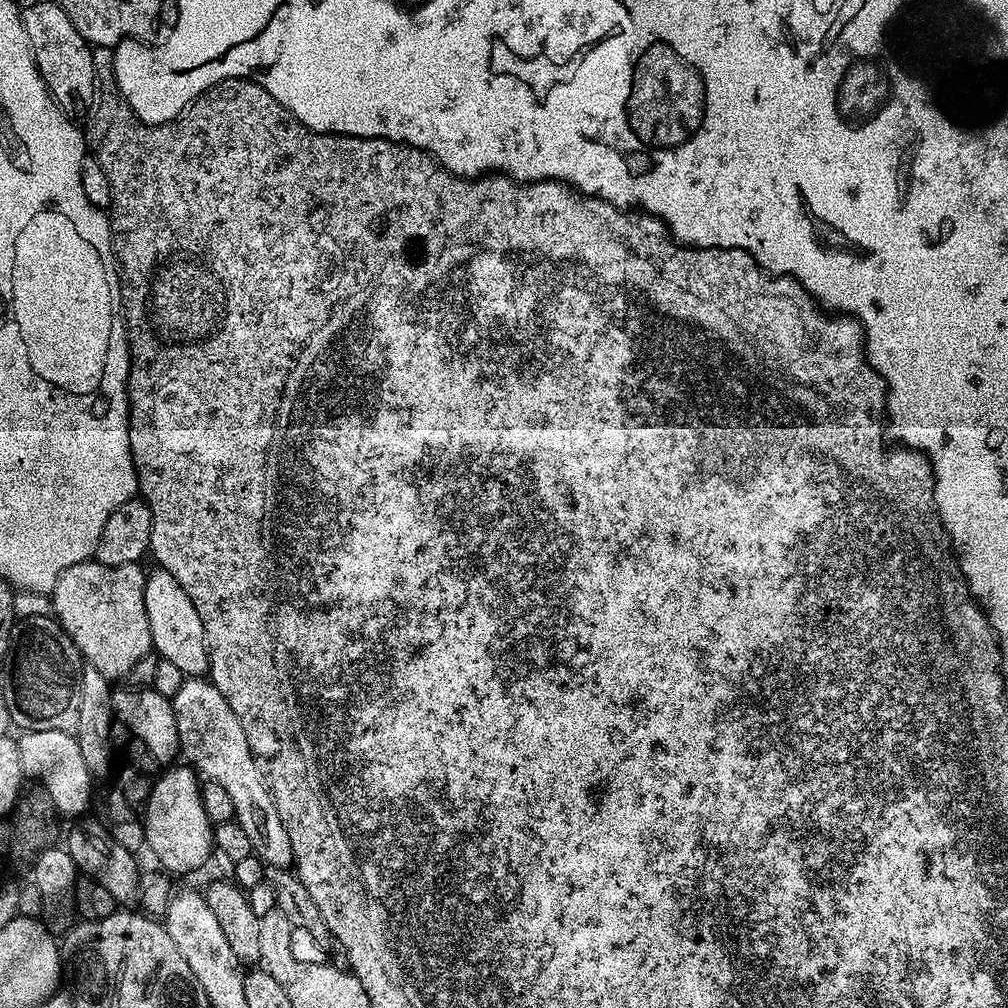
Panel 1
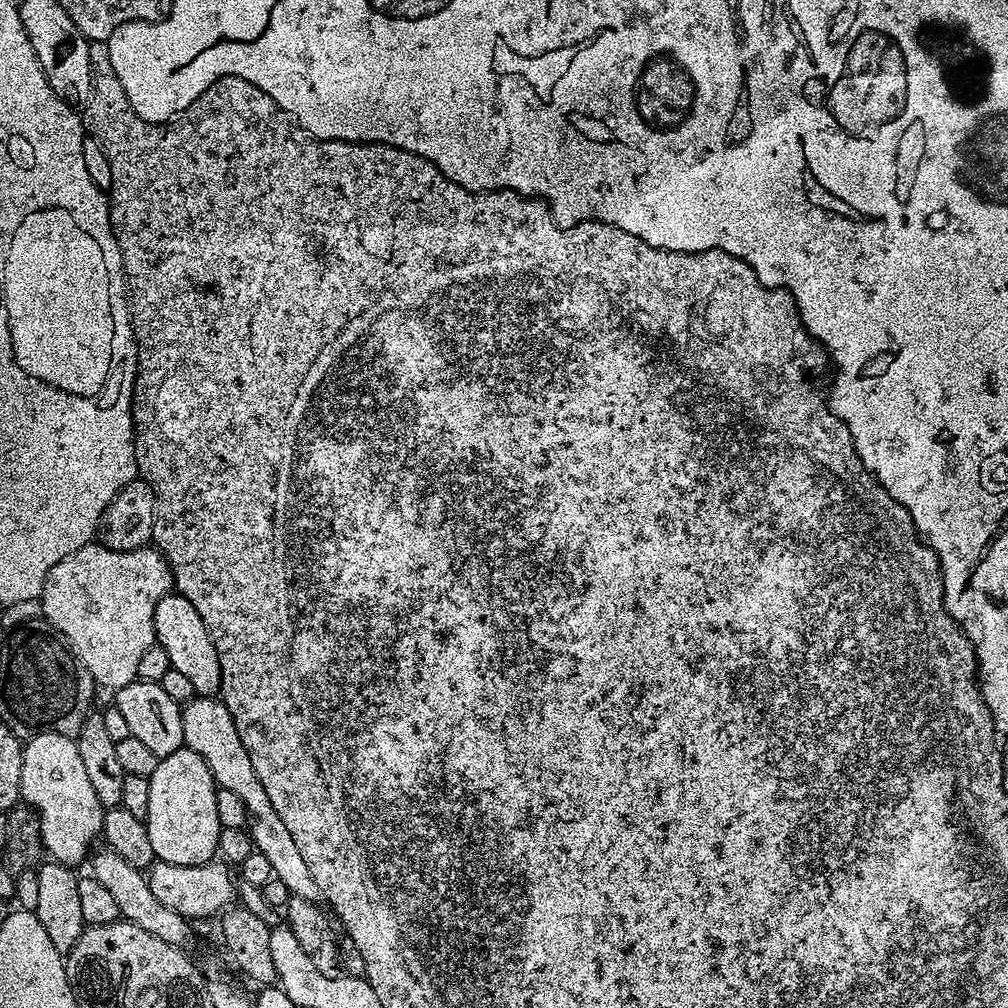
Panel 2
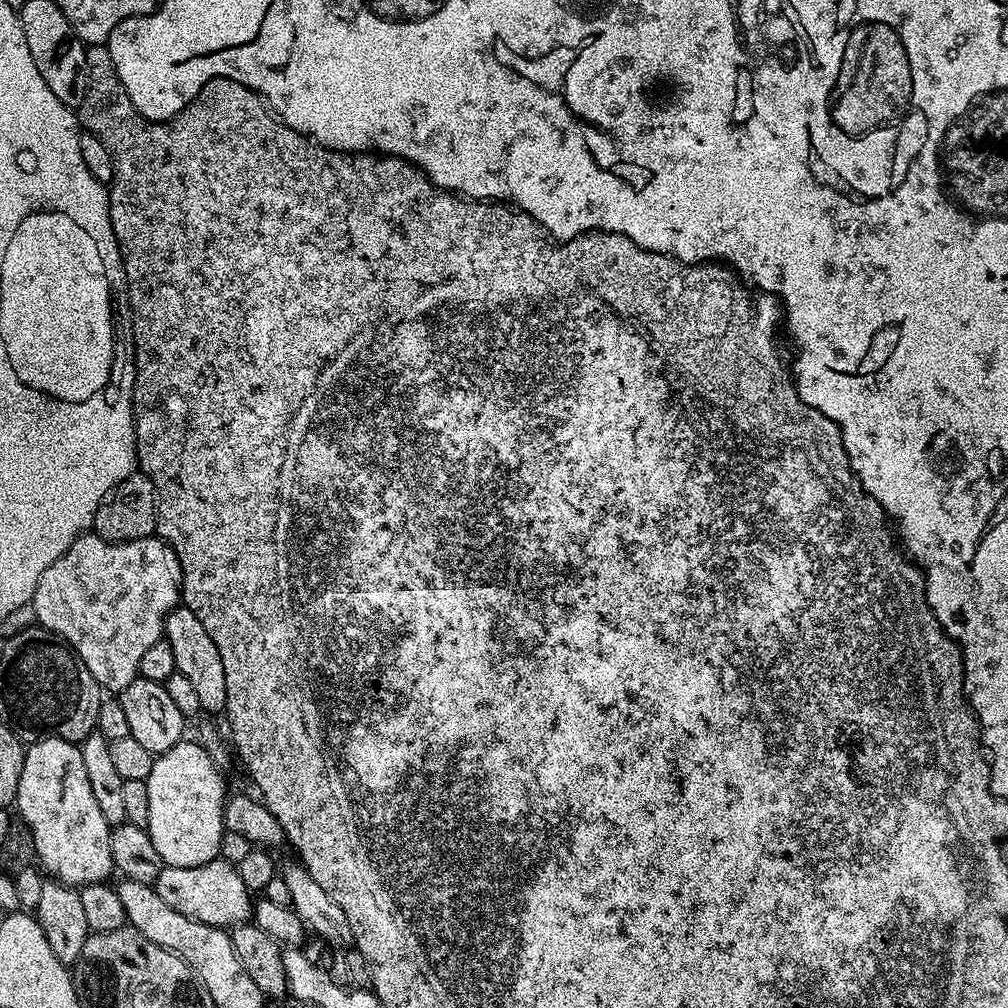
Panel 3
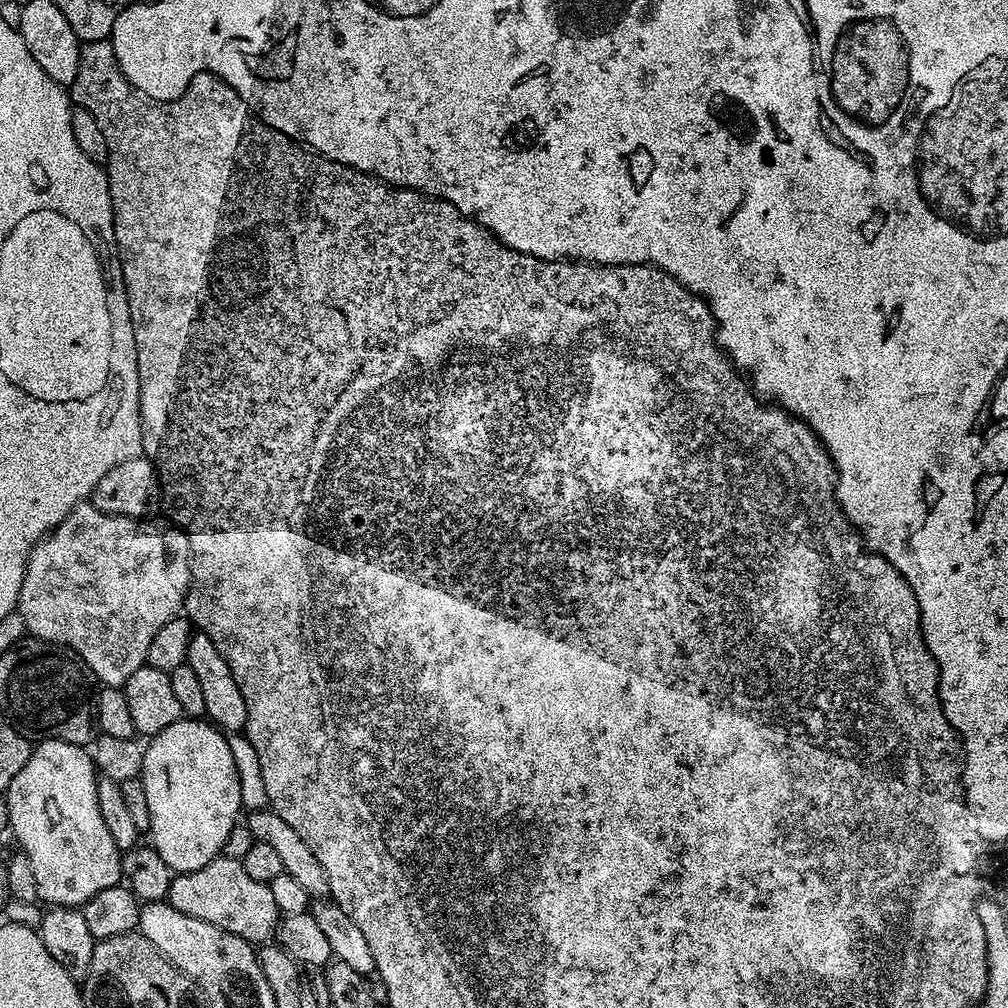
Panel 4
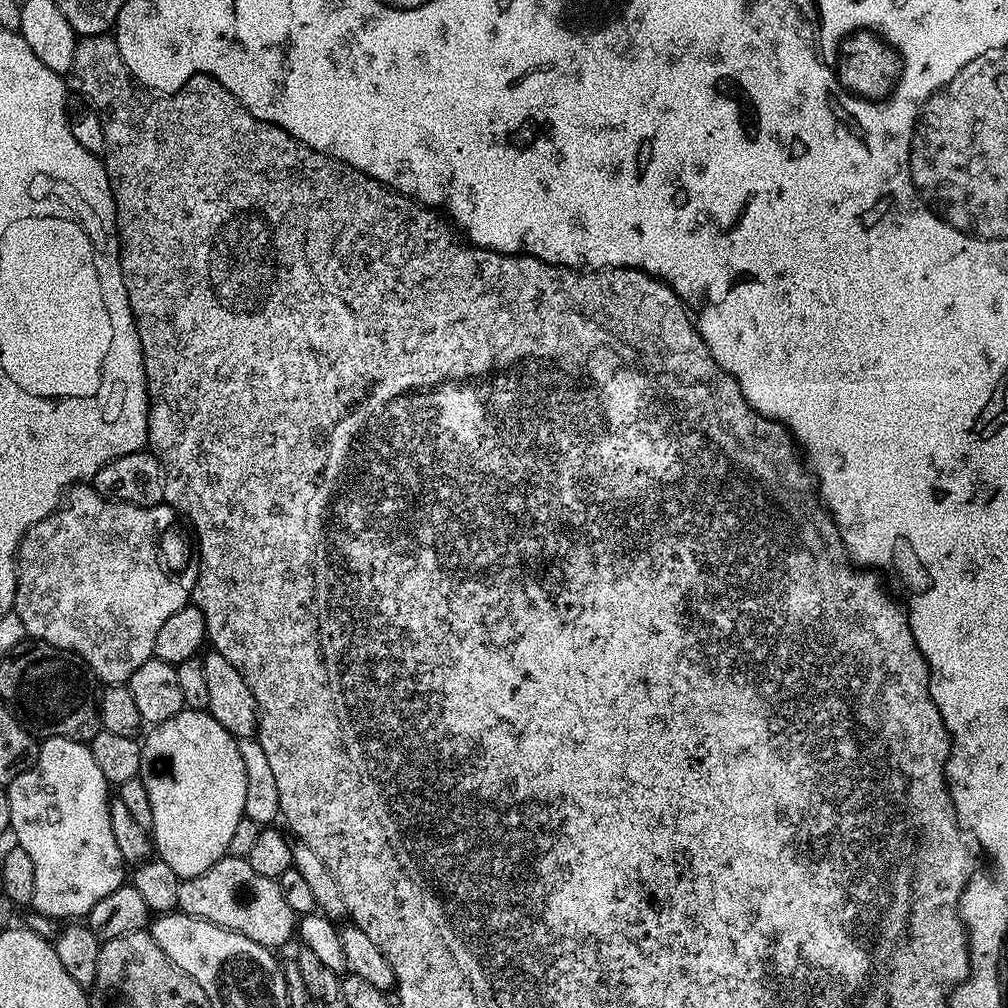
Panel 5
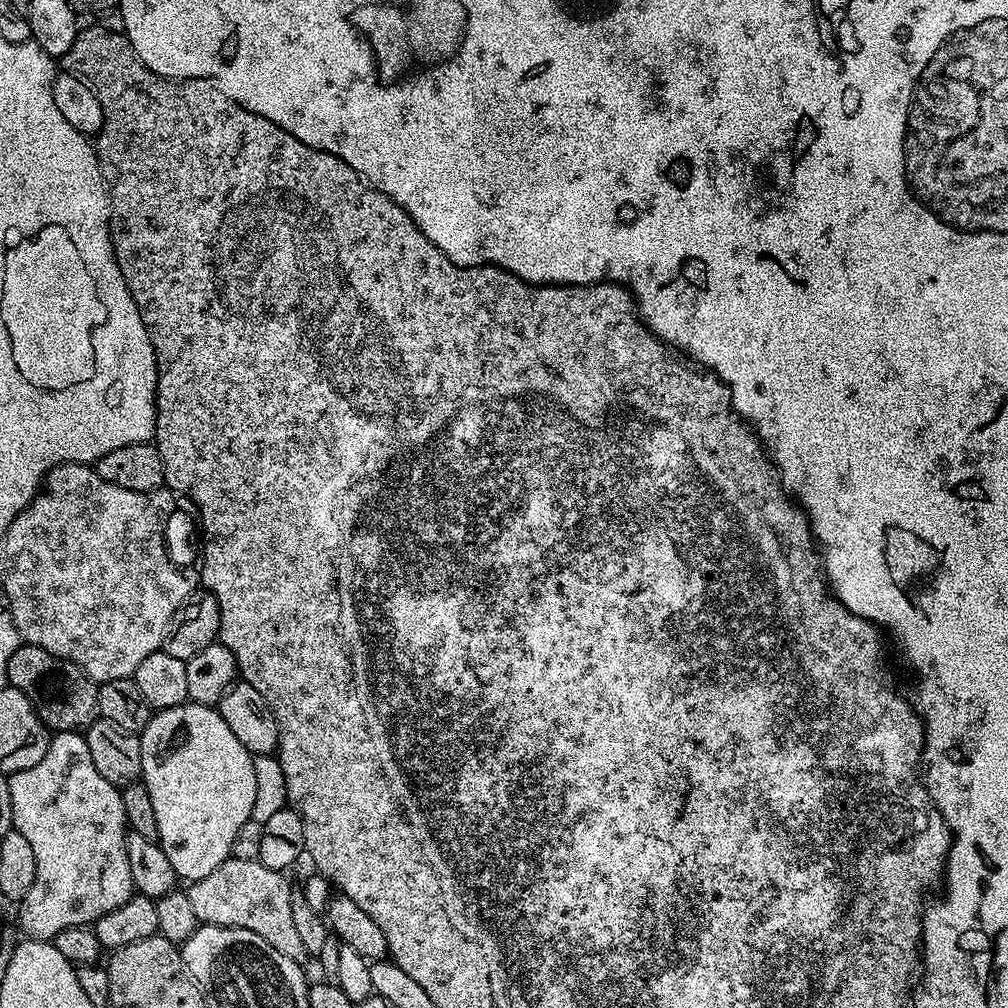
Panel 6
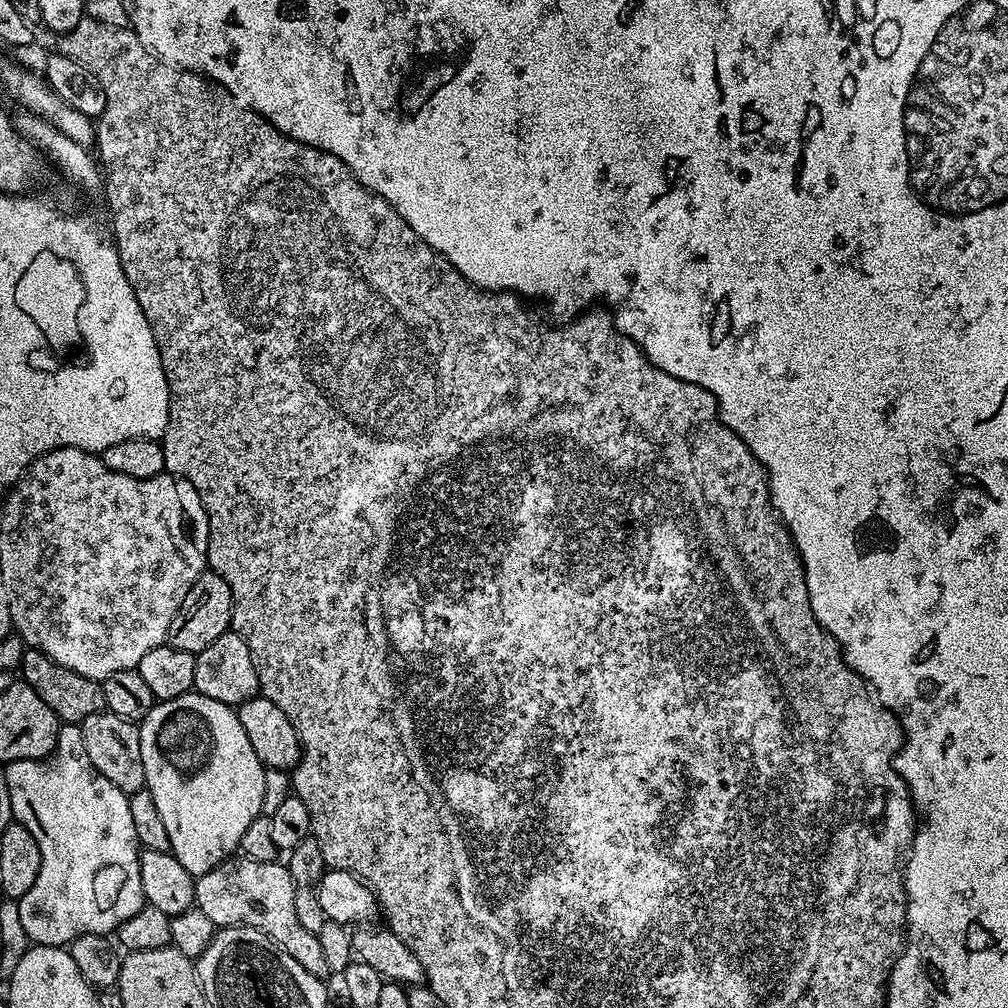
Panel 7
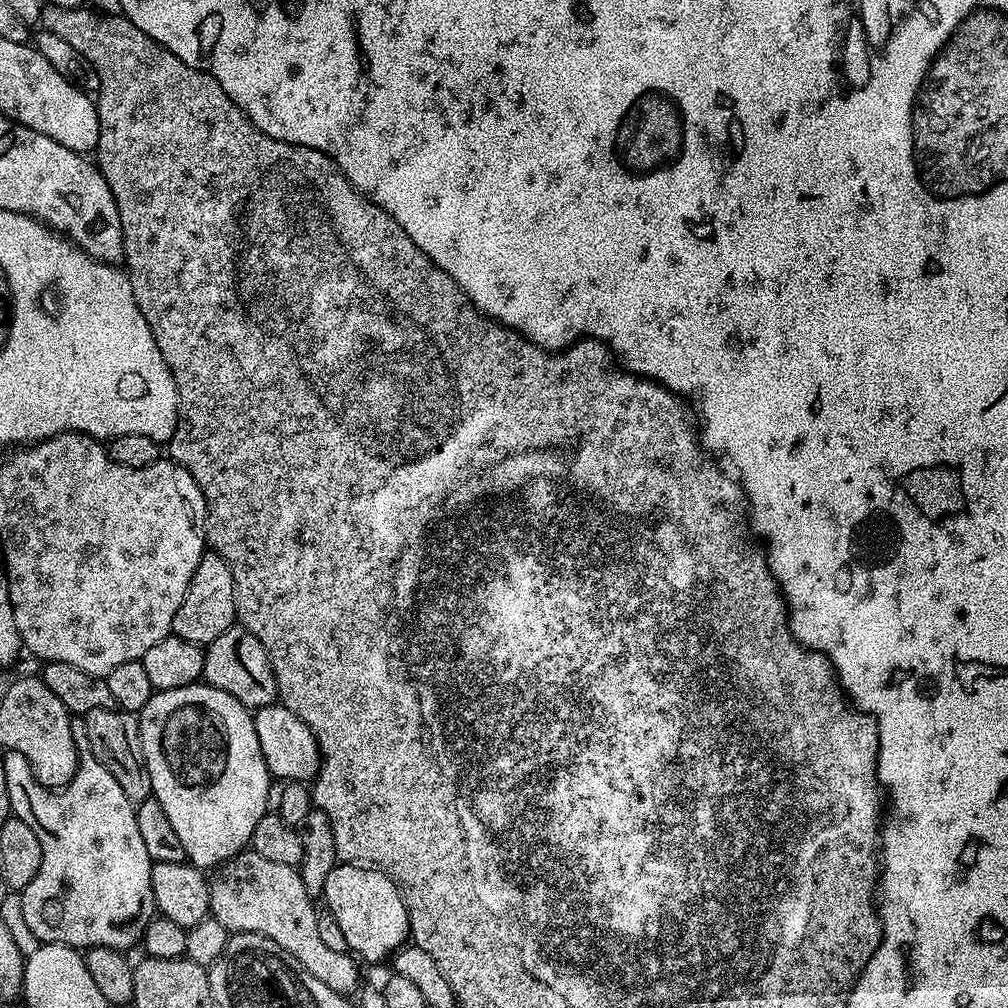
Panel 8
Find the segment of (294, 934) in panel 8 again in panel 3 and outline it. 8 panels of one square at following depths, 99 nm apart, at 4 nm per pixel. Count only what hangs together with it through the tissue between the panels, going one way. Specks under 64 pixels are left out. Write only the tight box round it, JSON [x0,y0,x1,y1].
[154,858,254,930]

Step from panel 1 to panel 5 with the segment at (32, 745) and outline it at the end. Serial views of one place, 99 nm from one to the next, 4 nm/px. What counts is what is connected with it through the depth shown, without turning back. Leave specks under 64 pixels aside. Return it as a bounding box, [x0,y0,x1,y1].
[7,736,126,922]

